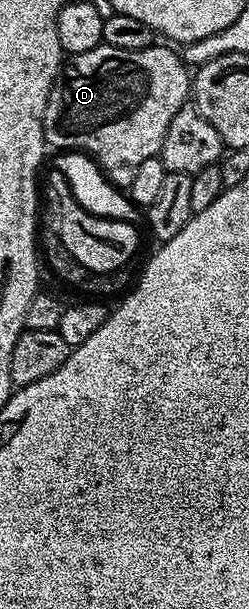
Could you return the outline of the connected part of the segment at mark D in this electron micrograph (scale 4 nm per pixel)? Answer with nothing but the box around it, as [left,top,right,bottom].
[45,42,191,190]

